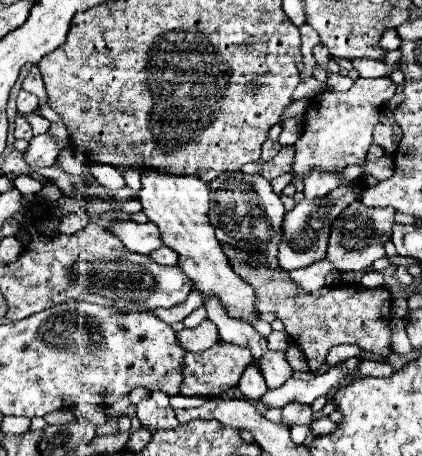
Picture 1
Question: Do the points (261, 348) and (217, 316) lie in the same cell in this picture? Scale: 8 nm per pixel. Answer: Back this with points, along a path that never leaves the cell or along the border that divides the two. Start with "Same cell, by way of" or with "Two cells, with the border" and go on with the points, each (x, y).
Same cell, by way of (236, 329)

